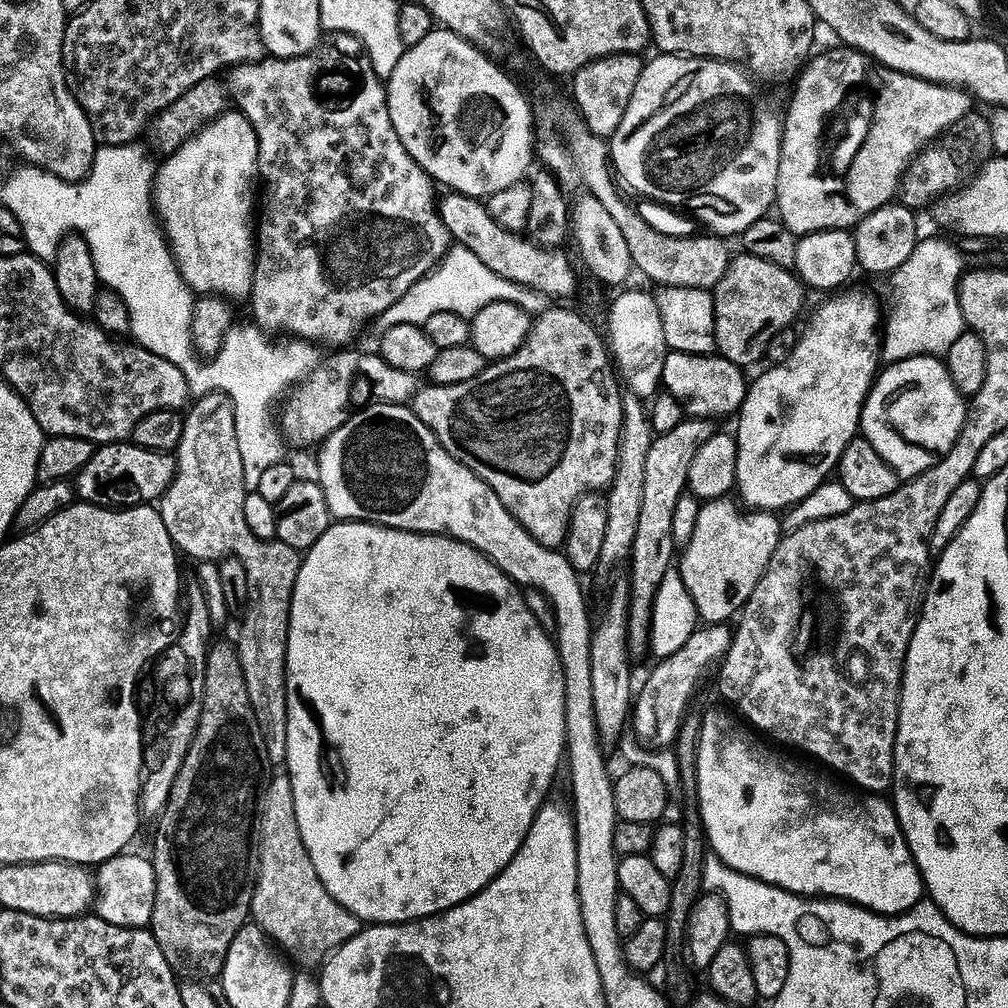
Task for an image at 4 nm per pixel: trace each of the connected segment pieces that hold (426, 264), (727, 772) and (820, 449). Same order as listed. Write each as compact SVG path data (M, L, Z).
M345 32L328 34L323 37L317 48L306 57L294 60L277 60L265 58L257 64L240 64L227 73L228 95L235 107L256 131L260 143L260 171L262 181L262 204L264 213L258 216L258 259L256 262L256 280L252 284L252 316L260 330L269 334L289 332L297 341L325 346L333 344L340 350L351 345L352 339L367 326L371 320L379 321L398 301L410 294L412 287L431 276L440 267L445 256L453 247L454 241L440 216L438 207L438 185L431 176L410 158L394 122L390 118L388 90L385 81L374 70L374 62L366 46L357 36Z
M731 711L728 712L712 712L709 716L705 715L703 717L704 725L700 731L698 766L696 767L696 788L700 791L698 807L700 807L700 816L704 819L704 826L702 824L702 828L706 833L707 847L711 851L712 848L716 851L713 852L715 859L722 861L727 868L741 872L744 876L761 880L764 884L792 892L796 896L846 900L850 904L857 904L860 908L867 908L870 912L877 912L880 916L901 916L904 912L909 912L914 905L921 903L925 899L924 879L914 862L912 851L904 837L900 820L896 817L896 809L883 795L868 794L861 798L855 791L849 790L847 787L844 787L845 789L835 788L827 780L827 778L829 779L827 775L824 775L825 777L819 776L815 772L815 770L817 771L815 767L812 767L813 769L803 768L798 761L787 760L786 757L779 756L776 752L771 752L767 748L769 745L751 727L741 723Z
M848 292L845 296L840 296L837 300L832 300L829 304L824 304L816 312L816 317L808 324L808 329L803 329L798 346L786 362L769 367L769 372L761 374L757 380L751 381L748 389L746 402L740 407L738 421L740 420L740 429L734 432L736 442L736 483L735 491L740 491L739 499L744 499L743 507L748 510L759 510L761 512L770 512L773 514L783 513L785 510L791 510L796 505L801 504L803 500L808 500L818 486L822 486L829 479L828 476L837 471L840 466L840 455L850 446L850 442L857 439L861 431L861 420L863 418L863 408L867 402L868 393L872 385L876 383L878 373L882 368L882 314L876 308L876 300L872 296L867 296L864 292Z

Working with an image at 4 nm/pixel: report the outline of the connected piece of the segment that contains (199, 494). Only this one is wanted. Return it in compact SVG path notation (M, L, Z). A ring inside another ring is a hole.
M209 392L199 397L200 401L193 403L187 409L184 416L184 429L182 430L182 442L180 447L176 449L174 455L176 458L176 477L170 486L170 490L166 490L166 494L158 501L158 511L162 522L166 522L166 530L170 534L170 538L175 542L177 549L185 557L196 560L195 562L219 562L225 556L237 556L242 561L246 574L249 575L249 598L246 611L243 613L245 624L240 628L240 644L238 643L238 651L240 653L240 669L246 678L246 686L250 690L250 706L254 706L254 714L258 718L258 726L262 726L262 738L266 742L266 754L270 758L273 766L284 766L288 762L288 731L290 730L290 714L288 713L288 687L286 686L286 662L288 661L288 635L290 634L290 614L292 613L292 599L294 598L294 590L298 582L298 574L300 573L300 565L302 563L301 553L296 552L290 546L279 542L265 542L259 540L250 526L246 526L246 498L249 494L249 487L244 481L244 463L242 462L242 450L238 450L238 426L236 425L236 406L233 404L229 396L223 396L220 392Z

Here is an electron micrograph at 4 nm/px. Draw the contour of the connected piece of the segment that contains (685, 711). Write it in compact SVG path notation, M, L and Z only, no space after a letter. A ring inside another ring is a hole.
M713 624L697 627L696 633L678 650L678 654L667 654L660 664L648 676L644 685L639 685L634 700L631 719L636 720L636 732L639 743L648 750L668 750L680 737L680 728L685 716L689 715L692 699L708 672L708 667L719 665L728 655L732 645L733 629L728 624Z

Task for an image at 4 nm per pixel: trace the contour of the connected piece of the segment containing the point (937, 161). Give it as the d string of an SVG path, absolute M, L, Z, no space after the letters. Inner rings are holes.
M969 114L966 118L962 118L962 122L958 122L951 132L929 144L912 161L912 165L908 167L908 172L904 175L903 182L900 183L899 203L913 210L921 210L920 208L928 210L945 196L967 188L976 179L994 156L992 151L994 138L990 134L988 116L976 115Z

